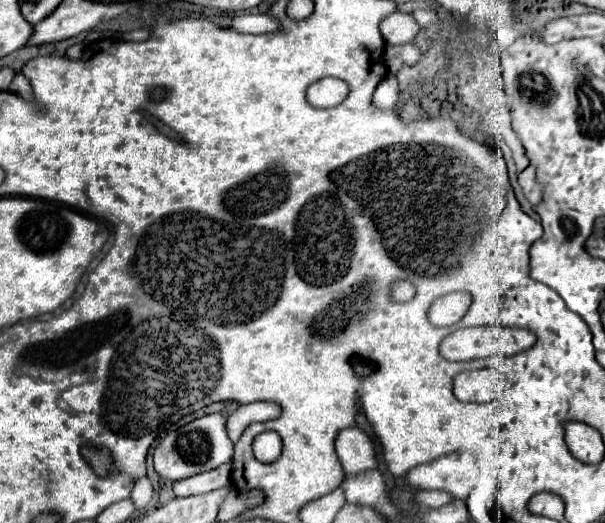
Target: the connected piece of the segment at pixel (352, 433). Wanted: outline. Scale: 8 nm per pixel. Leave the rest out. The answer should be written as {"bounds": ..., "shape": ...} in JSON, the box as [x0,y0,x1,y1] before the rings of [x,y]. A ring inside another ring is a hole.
{"bounds":[336,427,376,475],"shape":[[[348,427],[340,429],[336,437],[336,453],[338,459],[348,475],[376,469],[376,451],[372,439],[358,427]],[[350,443],[354,443],[354,449],[350,449]],[[348,445],[348,447],[344,447]]]}

